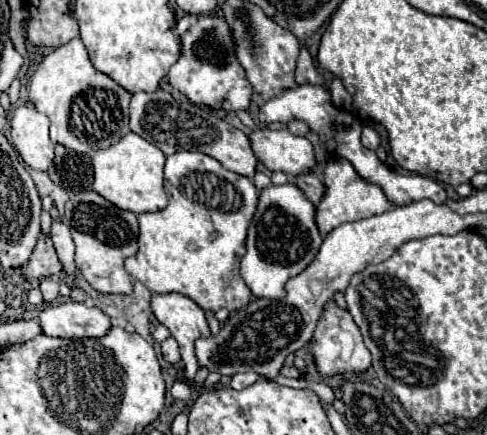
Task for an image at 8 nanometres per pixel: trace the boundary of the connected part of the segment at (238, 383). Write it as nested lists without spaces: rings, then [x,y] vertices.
[[[253,371],[237,373],[237,375],[233,375],[233,379],[231,379],[231,387],[233,387],[233,389],[237,389],[237,391],[241,391],[241,389],[245,389],[245,387],[253,385],[257,379],[259,379],[259,375],[257,375],[257,373],[253,373]]]

